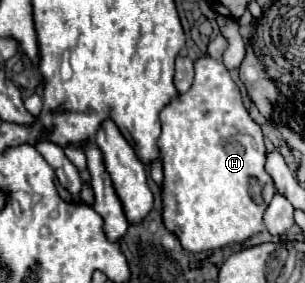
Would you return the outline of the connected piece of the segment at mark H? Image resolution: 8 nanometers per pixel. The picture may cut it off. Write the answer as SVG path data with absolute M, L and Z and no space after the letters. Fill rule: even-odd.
M220 34L214 36L208 44L208 56L198 58L194 64L196 78L194 78L192 88L180 94L176 100L172 100L160 112L162 134L158 138L158 148L160 148L162 164L164 164L164 190L162 190L164 224L170 232L174 232L180 238L182 248L188 252L216 250L216 248L222 248L234 242L244 242L252 238L254 234L262 232L264 230L262 214L268 208L272 196L276 194L274 182L264 168L266 148L264 148L262 130L248 116L248 110L242 104L240 90L236 82L230 78L226 66L222 64L224 50L226 50L226 40ZM220 70L222 70L222 80L228 80L226 92L218 88ZM200 96L208 96L208 104L202 106Z

